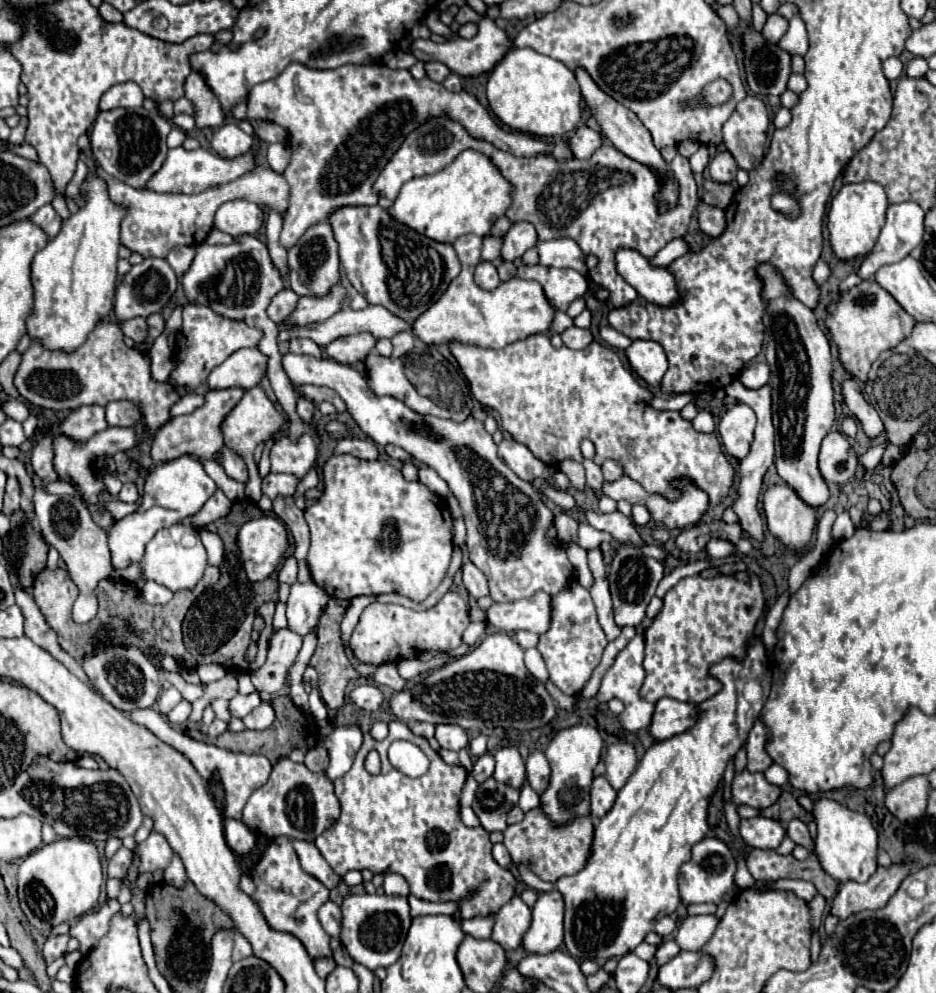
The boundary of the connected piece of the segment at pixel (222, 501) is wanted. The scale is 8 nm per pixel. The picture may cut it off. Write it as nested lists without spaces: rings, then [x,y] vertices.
[[[216,490],[214,496],[204,504],[204,508],[196,516],[186,518],[184,522],[192,526],[206,526],[218,518],[224,518],[230,512],[230,508],[232,508],[232,502],[224,496],[222,490]]]

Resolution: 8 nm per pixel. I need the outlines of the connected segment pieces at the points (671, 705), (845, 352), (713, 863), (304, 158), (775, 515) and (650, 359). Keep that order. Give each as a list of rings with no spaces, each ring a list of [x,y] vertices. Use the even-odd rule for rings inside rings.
[[[662,698],[656,702],[656,712],[650,724],[650,732],[658,740],[672,738],[686,732],[698,720],[698,706],[678,702],[674,698]]]
[[[864,280],[858,286],[850,288],[828,308],[826,326],[834,336],[834,342],[840,352],[840,362],[850,372],[850,376],[866,382],[870,366],[884,350],[892,350],[898,342],[906,340],[916,326],[916,320],[876,282]]]
[[[704,838],[702,842],[692,846],[692,858],[680,868],[678,872],[678,886],[680,886],[680,898],[684,906],[690,904],[702,904],[702,902],[714,902],[720,904],[722,894],[736,890],[734,884],[734,872],[736,872],[736,860],[728,846],[718,838]]]
[[[290,64],[280,76],[260,82],[252,88],[248,96],[248,118],[260,116],[262,120],[272,120],[288,130],[288,146],[292,150],[292,160],[284,170],[284,178],[290,184],[290,206],[284,218],[284,228],[280,232],[280,246],[292,248],[298,238],[316,222],[328,218],[328,214],[340,206],[372,206],[378,204],[378,196],[372,192],[372,184],[394,156],[398,146],[402,146],[406,134],[416,130],[426,118],[446,114],[460,122],[472,138],[482,138],[500,150],[508,150],[514,156],[536,156],[548,152],[552,146],[522,134],[506,132],[500,128],[486,108],[468,92],[448,92],[442,84],[430,78],[416,80],[408,70],[392,70],[384,64],[372,66],[340,66],[338,70],[310,70],[302,64]]]
[[[786,484],[768,486],[762,498],[768,530],[780,538],[788,548],[804,548],[816,526],[816,510],[804,504],[798,494]]]
[[[634,340],[632,346],[626,348],[626,356],[632,370],[650,386],[658,386],[664,372],[668,370],[666,354],[658,342]]]

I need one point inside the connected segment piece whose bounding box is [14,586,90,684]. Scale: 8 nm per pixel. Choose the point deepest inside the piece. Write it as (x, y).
(36, 629)

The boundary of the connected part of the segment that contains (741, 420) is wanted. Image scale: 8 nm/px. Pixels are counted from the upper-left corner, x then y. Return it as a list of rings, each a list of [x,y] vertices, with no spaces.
[[[746,404],[732,406],[720,420],[718,430],[722,436],[722,444],[734,458],[742,460],[750,452],[750,442],[756,426],[754,410]]]

